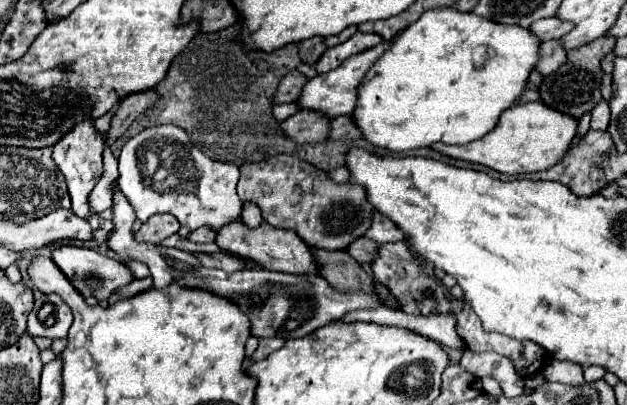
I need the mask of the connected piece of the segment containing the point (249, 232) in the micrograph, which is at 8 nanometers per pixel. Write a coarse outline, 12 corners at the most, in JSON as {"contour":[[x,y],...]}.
{"contour":[[241,220],[217,246],[265,270],[319,274],[293,230]]}

